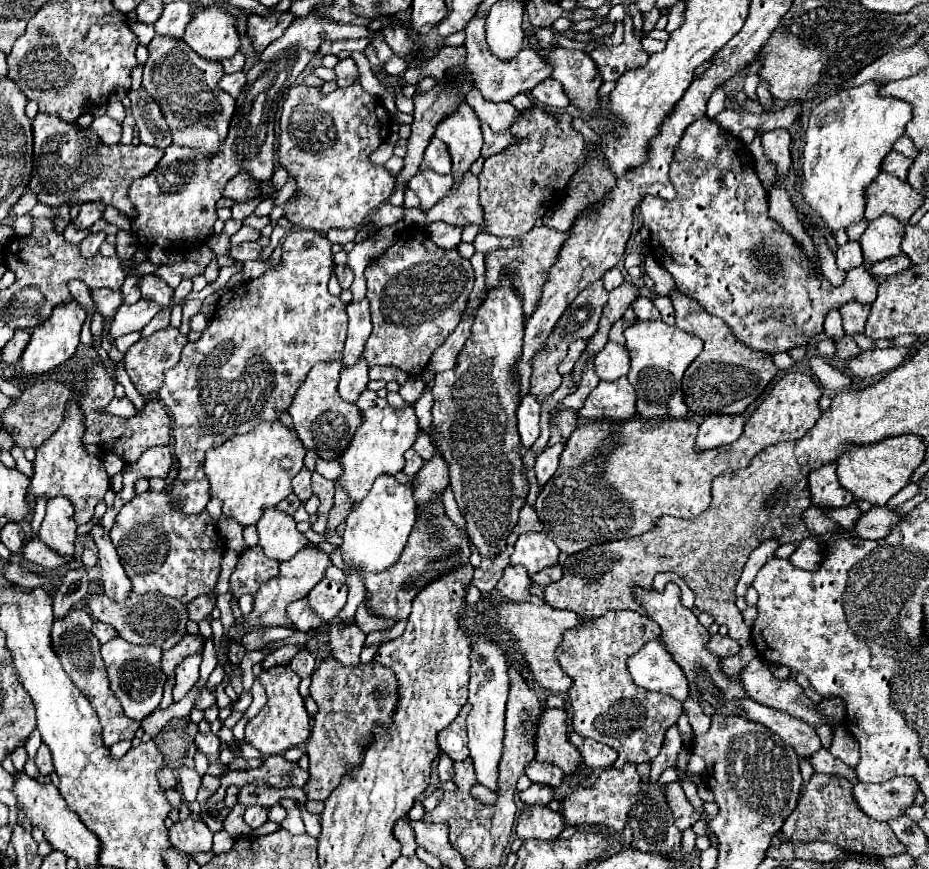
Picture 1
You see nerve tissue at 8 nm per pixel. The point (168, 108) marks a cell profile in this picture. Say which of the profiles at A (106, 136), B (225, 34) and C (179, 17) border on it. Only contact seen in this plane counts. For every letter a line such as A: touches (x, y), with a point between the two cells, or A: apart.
A: apart
B: touches (199, 54)
C: touches (169, 36)

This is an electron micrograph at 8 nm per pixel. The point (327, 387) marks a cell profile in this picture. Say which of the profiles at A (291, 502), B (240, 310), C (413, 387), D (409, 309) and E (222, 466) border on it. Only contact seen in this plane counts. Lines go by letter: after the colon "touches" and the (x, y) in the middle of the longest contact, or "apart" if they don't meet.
A: apart
B: touches (307, 375)
C: apart
D: apart
E: touches (300, 440)

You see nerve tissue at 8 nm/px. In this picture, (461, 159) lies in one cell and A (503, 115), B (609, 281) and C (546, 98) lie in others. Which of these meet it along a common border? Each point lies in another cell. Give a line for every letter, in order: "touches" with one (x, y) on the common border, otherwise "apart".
A: touches (473, 110)
B: apart
C: apart

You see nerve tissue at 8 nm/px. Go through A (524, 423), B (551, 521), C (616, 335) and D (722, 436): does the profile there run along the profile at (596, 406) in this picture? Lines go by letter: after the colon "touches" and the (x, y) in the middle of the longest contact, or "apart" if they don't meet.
A: apart
B: touches (609, 420)
C: apart
D: apart

